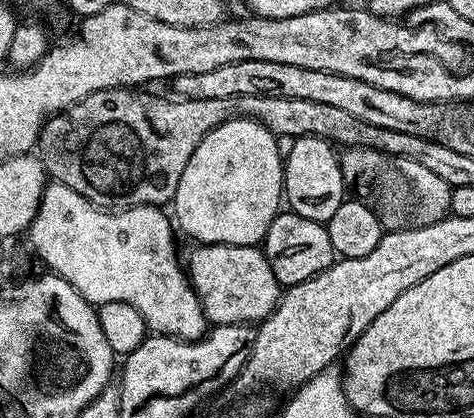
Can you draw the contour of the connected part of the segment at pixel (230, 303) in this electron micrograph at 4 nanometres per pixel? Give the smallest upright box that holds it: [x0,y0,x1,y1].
[188,244,284,324]

